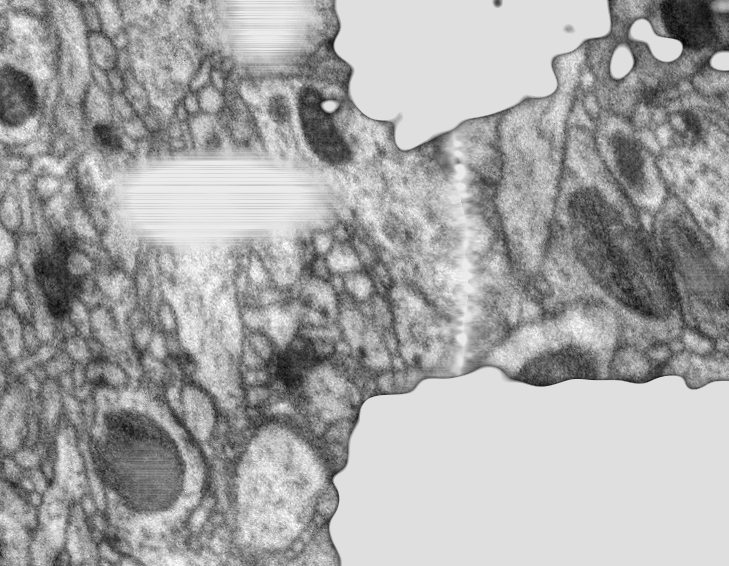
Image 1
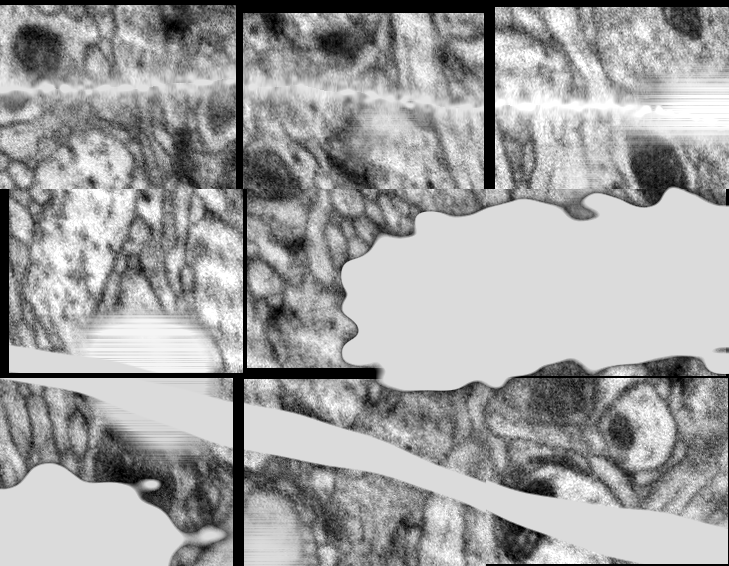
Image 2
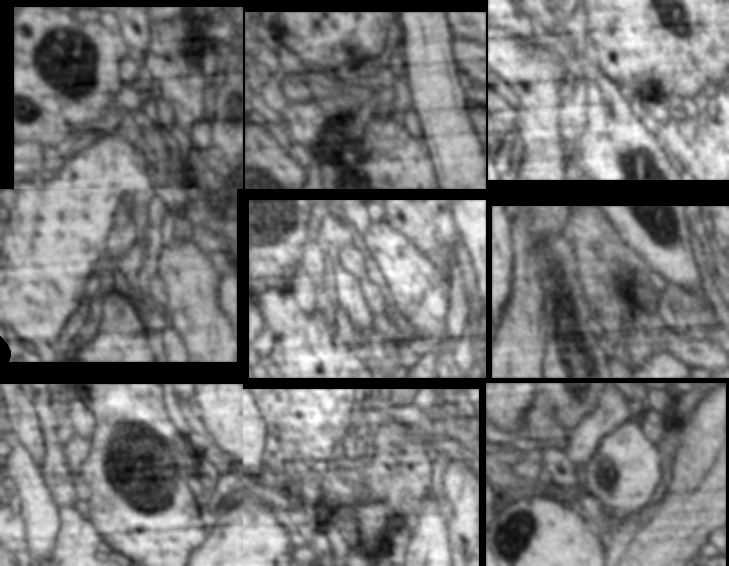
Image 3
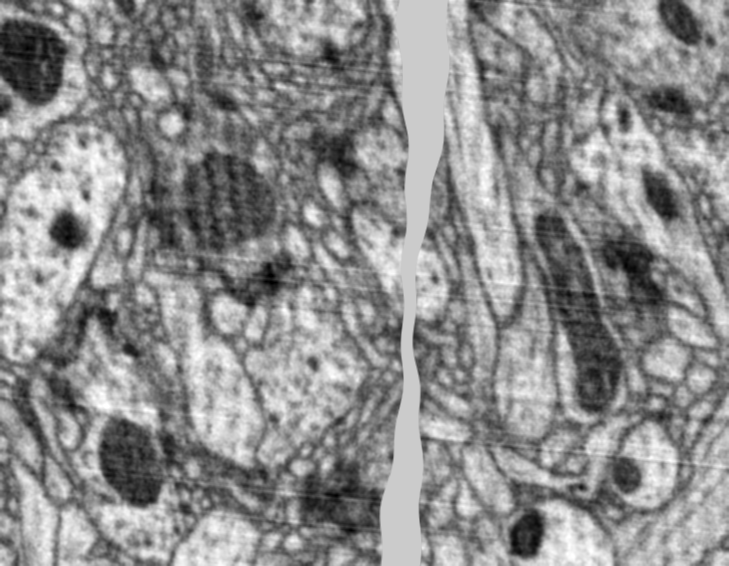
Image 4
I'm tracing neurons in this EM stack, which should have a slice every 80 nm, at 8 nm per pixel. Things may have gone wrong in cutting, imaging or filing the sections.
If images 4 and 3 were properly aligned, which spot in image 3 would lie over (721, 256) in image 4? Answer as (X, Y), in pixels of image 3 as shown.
(712, 273)

